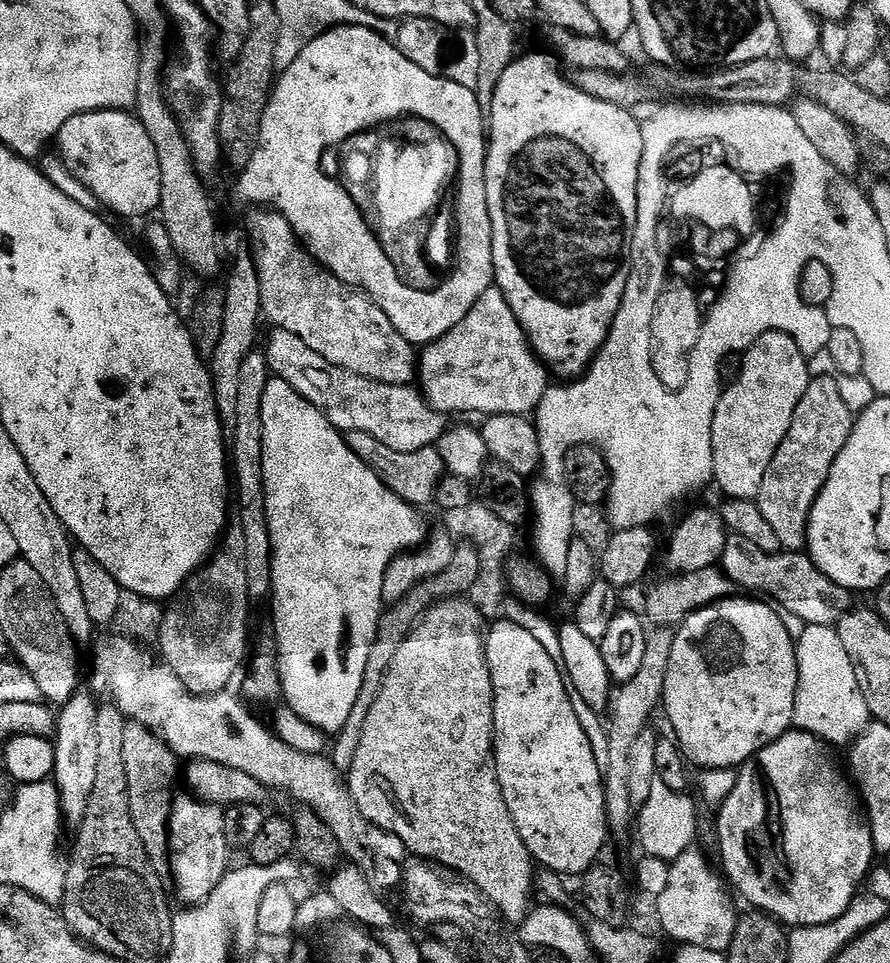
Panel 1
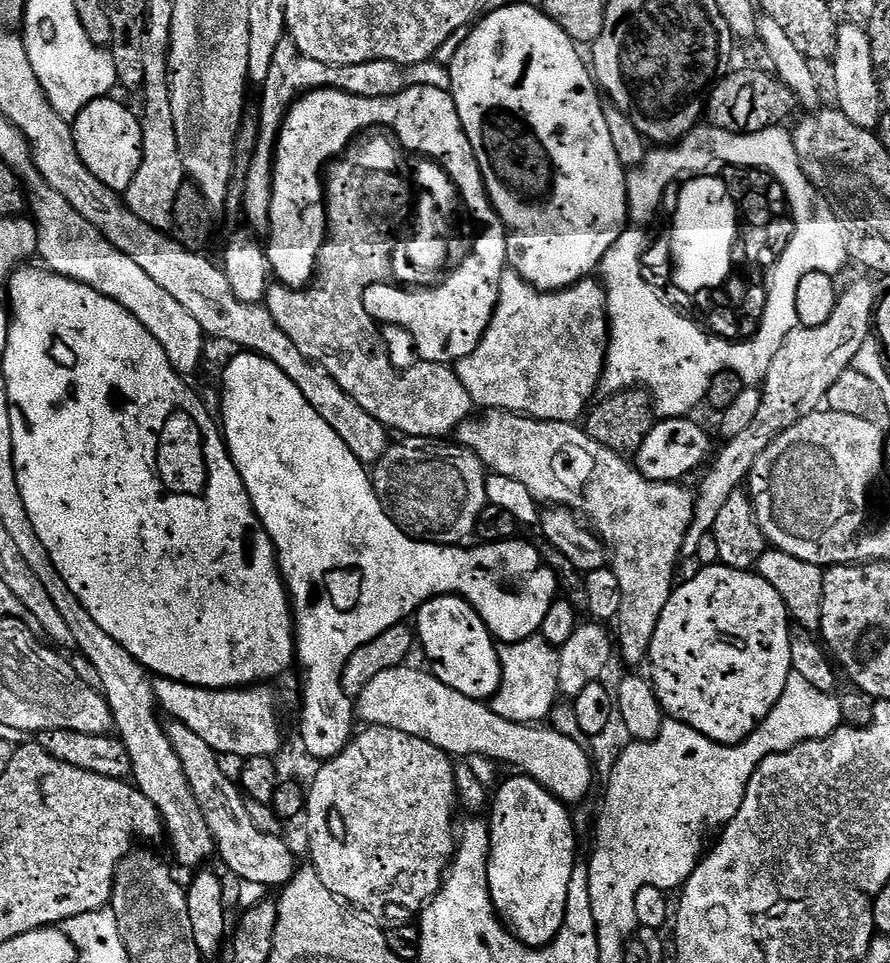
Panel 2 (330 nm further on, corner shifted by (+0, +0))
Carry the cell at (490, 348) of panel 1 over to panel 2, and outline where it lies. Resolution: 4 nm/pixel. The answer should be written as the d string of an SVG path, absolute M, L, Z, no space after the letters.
M506 270L488 329L476 349L456 361L454 371L462 386L466 386L466 394L470 394L473 405L481 409L519 412L533 416L535 420L571 424L579 421L579 416L581 419L593 403L592 395L598 392L600 377L604 374L604 357L609 343L607 294L599 279L580 280L559 292L542 292L516 272Z

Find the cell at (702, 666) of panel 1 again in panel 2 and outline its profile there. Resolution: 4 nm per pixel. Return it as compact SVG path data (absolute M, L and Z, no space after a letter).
M719 562L701 567L699 570L701 572L697 576L690 577L685 584L677 583L673 587L670 602L666 602L666 610L662 610L662 618L658 618L658 626L654 630L654 638L650 642L647 658L647 663L652 664L650 679L652 687L656 689L656 697L660 707L664 710L665 717L698 730L698 734L710 738L715 744L740 744L747 736L754 734L754 730L758 730L758 726L767 718L770 710L774 710L774 706L778 702L778 698L782 698L782 690L786 690L786 682L793 672L790 662L790 634L792 633L790 613L782 602L778 590L774 590L774 586L770 586L770 582L766 582L766 578L762 578L755 571L727 568Z

